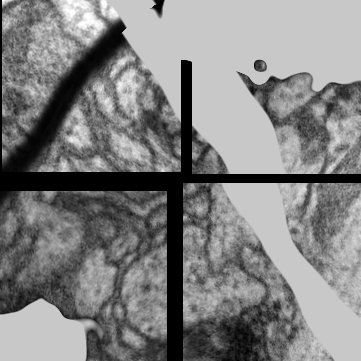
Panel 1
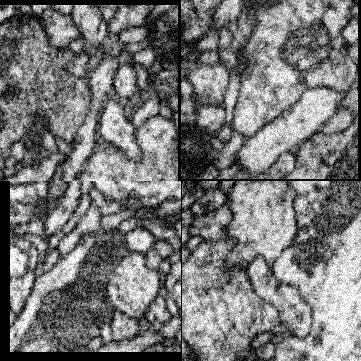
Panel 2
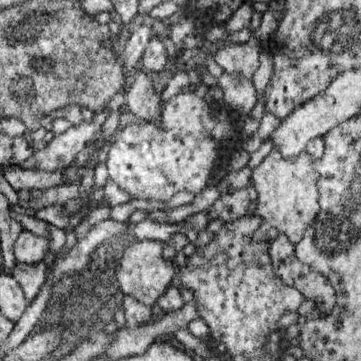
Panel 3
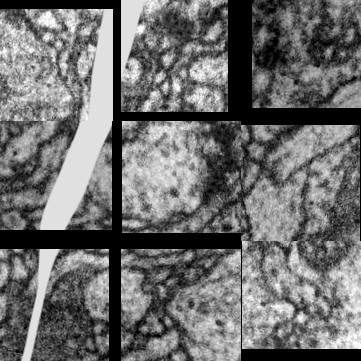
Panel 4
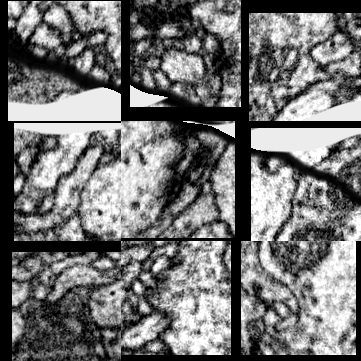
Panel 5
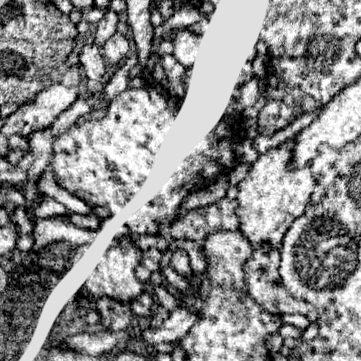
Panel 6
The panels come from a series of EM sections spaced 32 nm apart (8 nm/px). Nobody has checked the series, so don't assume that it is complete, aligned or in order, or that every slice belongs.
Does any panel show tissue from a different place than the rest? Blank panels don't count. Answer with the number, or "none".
none

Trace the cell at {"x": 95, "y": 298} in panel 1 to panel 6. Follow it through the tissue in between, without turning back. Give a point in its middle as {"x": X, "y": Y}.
{"x": 108, "y": 274}

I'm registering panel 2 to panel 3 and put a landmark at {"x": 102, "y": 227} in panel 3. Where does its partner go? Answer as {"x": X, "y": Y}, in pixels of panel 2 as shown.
{"x": 88, "y": 238}

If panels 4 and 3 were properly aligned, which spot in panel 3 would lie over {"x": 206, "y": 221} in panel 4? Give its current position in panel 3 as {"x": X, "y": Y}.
{"x": 210, "y": 202}

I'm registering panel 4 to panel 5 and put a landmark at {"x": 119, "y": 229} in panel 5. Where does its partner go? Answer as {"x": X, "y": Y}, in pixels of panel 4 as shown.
{"x": 137, "y": 207}

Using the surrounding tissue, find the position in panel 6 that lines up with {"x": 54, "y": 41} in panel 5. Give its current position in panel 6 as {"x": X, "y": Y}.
{"x": 80, "y": 0}

